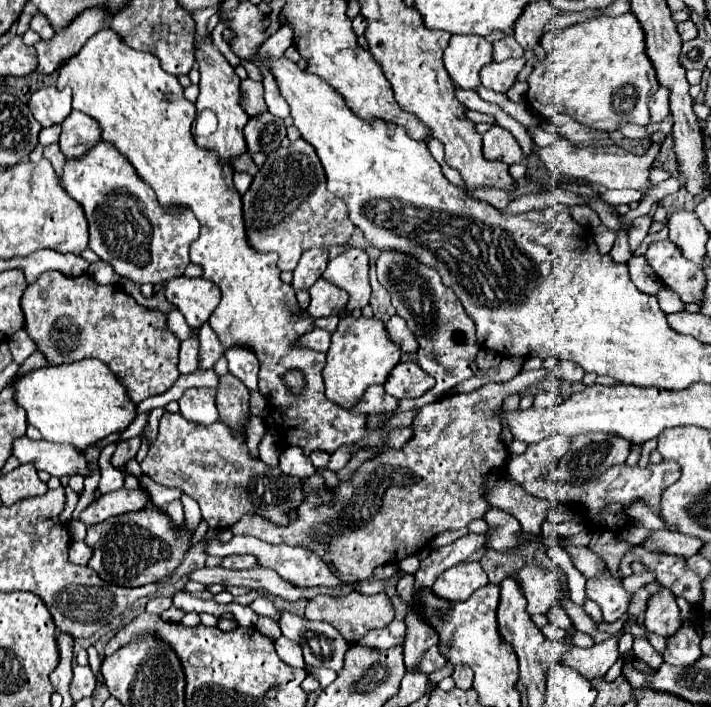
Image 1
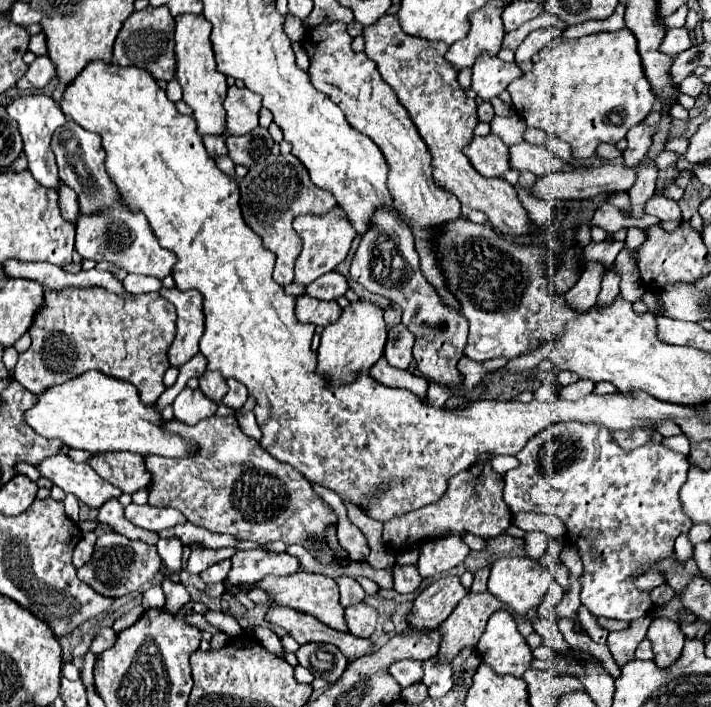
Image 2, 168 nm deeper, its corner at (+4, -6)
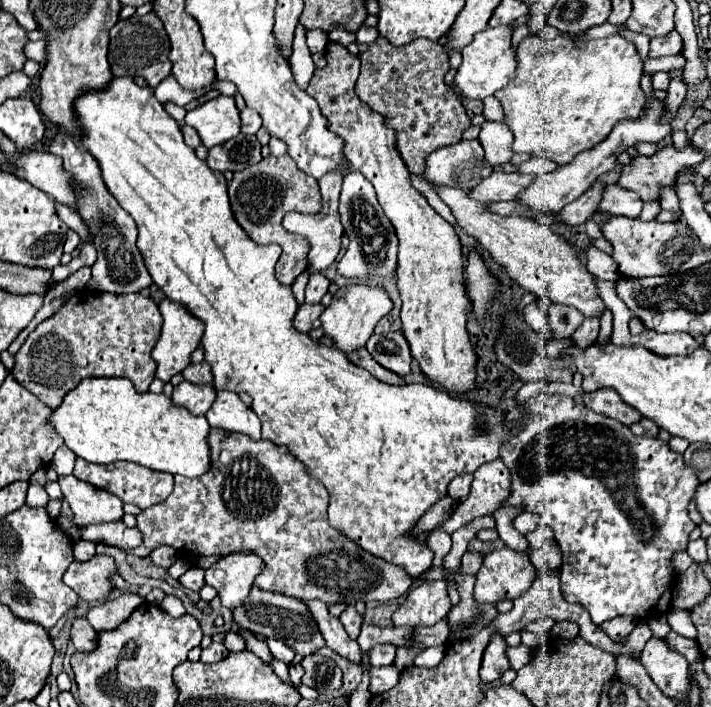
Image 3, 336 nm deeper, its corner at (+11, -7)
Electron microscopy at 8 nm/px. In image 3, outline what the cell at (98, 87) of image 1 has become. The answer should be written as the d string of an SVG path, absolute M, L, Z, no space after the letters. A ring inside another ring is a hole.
M123 76L123 78L113 78L105 88L101 90L85 90L77 96L75 106L73 106L75 114L77 114L77 124L81 130L81 138L79 142L97 158L97 162L101 164L101 172L103 172L103 180L107 184L107 188L113 192L113 196L119 200L119 204L133 216L137 230L139 230L139 240L137 240L137 248L141 250L141 256L149 268L149 274L153 278L153 282L165 292L167 298L185 304L185 308L195 314L197 318L201 318L205 322L205 332L201 338L201 346L205 350L205 362L209 362L213 376L215 376L215 388L217 390L229 390L229 392L247 392L253 398L253 412L259 416L261 424L263 424L263 440L271 440L273 444L285 446L289 450L289 454L293 454L297 460L301 460L305 464L305 470L311 478L319 480L331 500L333 506L329 506L329 524L333 528L337 528L339 532L343 532L349 540L353 540L355 544L359 544L363 550L371 552L377 558L387 560L389 564L401 566L405 568L405 572L415 578L419 574L423 574L425 570L431 568L431 560L433 560L433 552L427 548L427 544L419 544L415 542L413 536L409 536L409 530L415 526L415 522L443 496L447 496L447 486L449 482L459 476L459 474L467 474L467 472L475 472L481 464L491 462L495 458L499 458L499 450L505 442L509 442L515 434L521 432L521 428L525 428L525 420L513 420L511 428L505 424L505 412L499 412L497 408L485 406L481 402L471 402L471 400L461 400L461 398L453 398L445 392L439 392L427 384L405 384L405 386L389 386L385 382L377 382L369 372L365 372L363 368L357 368L355 364L349 362L349 358L343 352L337 352L335 348L327 348L327 346L319 346L317 342L311 342L311 338L307 334L301 334L293 328L293 316L295 316L295 308L299 306L293 298L293 292L289 286L283 286L277 282L275 278L275 264L281 256L281 248L279 246L259 246L255 244L245 230L237 224L237 220L233 218L231 206L229 206L229 196L227 196L227 184L221 172L211 170L203 160L199 160L195 156L195 150L189 148L183 142L183 132L177 120L173 120L163 104L153 96L151 88L141 88L133 82L133 78Z

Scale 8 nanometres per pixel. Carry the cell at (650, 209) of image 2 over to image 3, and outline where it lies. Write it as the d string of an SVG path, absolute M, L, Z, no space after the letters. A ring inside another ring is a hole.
M607 184L599 208L615 216L637 218L643 210L643 200L637 198L635 192L629 192L617 184Z

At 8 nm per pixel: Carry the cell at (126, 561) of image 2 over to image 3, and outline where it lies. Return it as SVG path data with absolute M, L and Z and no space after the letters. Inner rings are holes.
M93 556L87 562L73 562L67 568L63 582L73 588L87 604L101 604L111 596L111 576L117 574L119 570L111 556Z

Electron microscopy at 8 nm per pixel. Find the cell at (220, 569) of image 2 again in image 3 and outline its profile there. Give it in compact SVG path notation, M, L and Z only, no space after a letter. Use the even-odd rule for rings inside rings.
M193 566L179 578L179 582L189 590L201 590L201 586L205 584L205 570L199 566Z

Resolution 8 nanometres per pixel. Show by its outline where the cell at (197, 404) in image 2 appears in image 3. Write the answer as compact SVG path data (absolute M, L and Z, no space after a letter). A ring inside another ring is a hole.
M181 382L179 386L175 386L171 400L173 404L187 408L193 416L203 416L215 400L215 388Z

